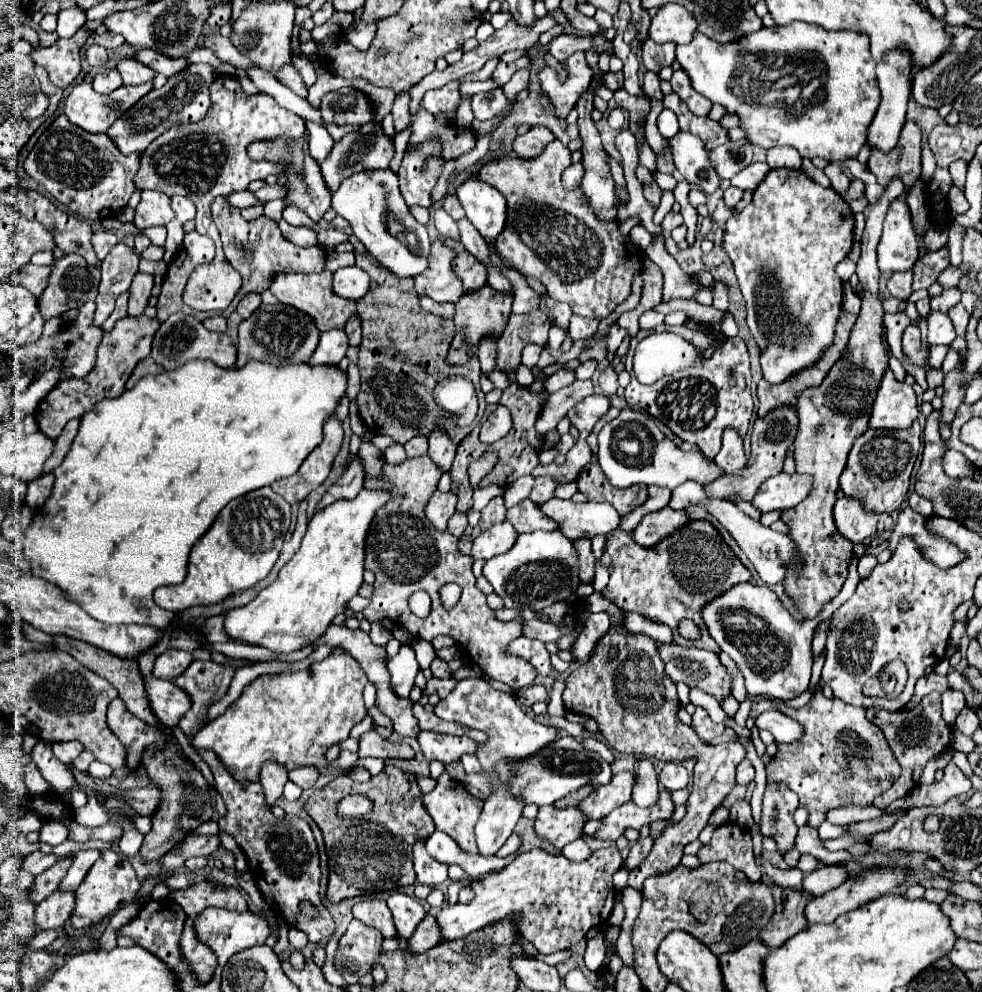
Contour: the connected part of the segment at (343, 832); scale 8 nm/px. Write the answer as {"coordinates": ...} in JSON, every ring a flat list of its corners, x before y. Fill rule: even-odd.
{"coordinates":[[389,765,367,783,357,783,351,777,337,777,311,793,305,803,305,811,321,827,325,837,331,871,327,899,331,903,339,903,361,893,387,891,415,883,411,847,415,841,429,837,435,831,431,815,421,803,421,795,415,775],[349,793,365,793,375,801,373,811,365,819,343,821,337,817,335,803]]}

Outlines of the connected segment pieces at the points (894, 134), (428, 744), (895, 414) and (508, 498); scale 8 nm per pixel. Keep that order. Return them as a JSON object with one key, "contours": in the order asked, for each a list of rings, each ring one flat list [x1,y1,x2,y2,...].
{"contours":[[[889,51,889,55,885,55,883,63,877,65,877,81,879,81,879,89,881,89,881,105,877,109,877,115,869,127,869,135,867,141,871,145,871,149,883,149,883,151,891,151,893,145,899,139,899,131,905,125,905,111,907,111,907,99,911,93,911,77,909,77,909,57,901,51]],[[421,731,417,737,421,751,427,761,443,761,443,763,453,763,459,761,461,755,473,755,477,751,477,743,469,737,451,737,451,735,441,735,433,731]],[[887,371,877,391,873,413,869,419,871,429,909,429,917,419,915,391,909,383,899,381,893,371]],[[525,475,525,477,517,479,513,485,509,485,505,495,503,495,505,507,511,509,511,507,519,505,521,501,525,501,529,497,529,491,533,489,533,483,535,483,535,477,533,475]]]}

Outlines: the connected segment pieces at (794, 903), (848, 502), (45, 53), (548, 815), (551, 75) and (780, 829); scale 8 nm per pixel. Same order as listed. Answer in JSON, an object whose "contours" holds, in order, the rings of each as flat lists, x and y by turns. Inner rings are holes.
{"contours":[[[789,891,787,897,785,897,785,903,783,903,785,909,781,913,775,913,769,919,769,923,759,933,759,939,769,949,777,949,777,947,781,947,781,943,791,939,799,931,803,931,807,927,805,907,807,907,809,901,813,901,811,893]],[[837,499,833,517,839,533,853,543,867,543,877,533,877,511,865,511,865,507,861,509,861,503,857,503,857,499]],[[79,29,69,39,57,39,51,47,41,47,31,53,33,61,47,69,53,85,65,89,81,71,79,51,89,37,87,29]],[[555,805,541,807,535,817,537,835,551,841,557,849,581,837,587,819,579,807,557,809]],[[581,51,573,53,569,59,561,61,563,69,567,71,567,79,561,81,559,73,553,67,541,67,539,69,539,81,543,91,549,95,551,103,555,103,555,111,561,119,567,117,567,113,575,107,577,99,587,91,593,79,591,67,585,63,585,57]],[[769,783,763,797,763,815,761,815,761,833,777,841,779,853,789,851,795,845,793,813,799,807,797,795,785,785]]]}

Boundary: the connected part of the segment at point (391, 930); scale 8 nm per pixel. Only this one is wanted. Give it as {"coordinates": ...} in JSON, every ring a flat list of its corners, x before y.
{"coordinates":[[365,899,353,905,353,917,363,921,369,927,375,927,383,933,385,939,395,937,397,929,393,927,393,917,385,901,381,899]]}

